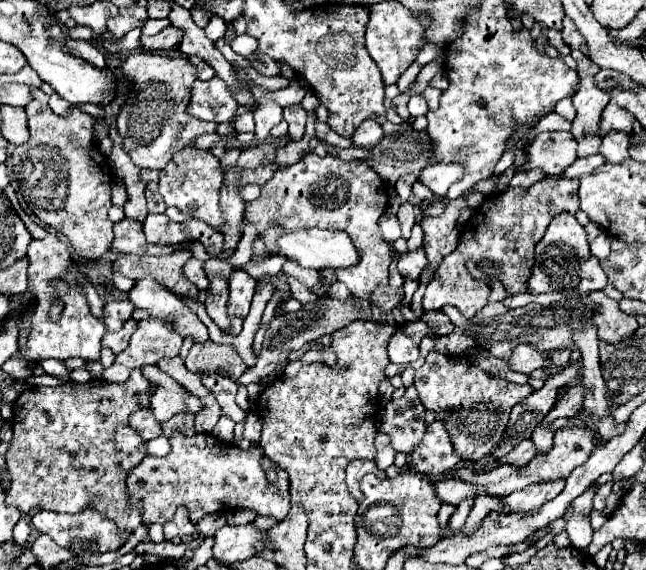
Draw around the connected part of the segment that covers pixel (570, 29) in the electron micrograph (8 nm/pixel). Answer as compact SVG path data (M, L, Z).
M567 17L563 19L563 29L561 29L561 35L563 35L563 41L571 47L571 49L577 49L581 53L585 53L585 41L583 37L577 33L573 21L569 21Z

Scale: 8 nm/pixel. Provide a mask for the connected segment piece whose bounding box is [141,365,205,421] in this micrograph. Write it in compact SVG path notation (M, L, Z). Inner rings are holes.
M143 365L141 373L155 387L151 397L151 409L159 421L167 421L177 413L189 413L195 417L205 409L203 401L193 397L187 389L183 389L173 379L169 379L161 369L157 369L157 365Z

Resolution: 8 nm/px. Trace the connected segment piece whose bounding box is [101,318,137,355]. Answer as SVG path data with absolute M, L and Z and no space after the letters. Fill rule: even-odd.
M129 319L126 321L124 327L122 327L118 331L105 331L105 335L103 335L103 339L101 339L101 345L103 347L109 347L115 355L119 355L128 347L131 336L136 331L137 321L134 319Z

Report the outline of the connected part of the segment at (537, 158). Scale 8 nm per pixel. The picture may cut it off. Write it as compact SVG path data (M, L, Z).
M539 133L535 137L535 141L529 145L527 153L527 161L523 165L523 169L541 169L545 175L549 177L555 177L555 175L561 175L575 159L575 149L577 149L577 143L575 139L571 137L571 133Z

